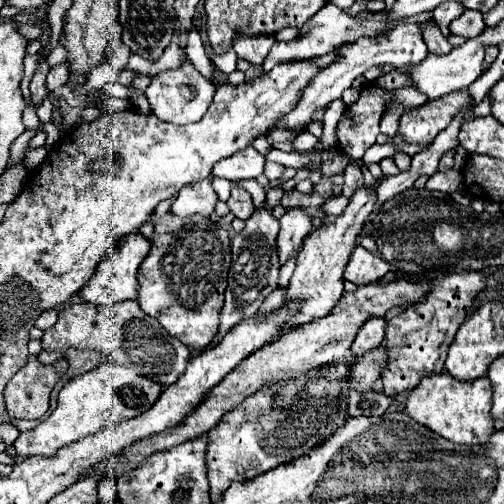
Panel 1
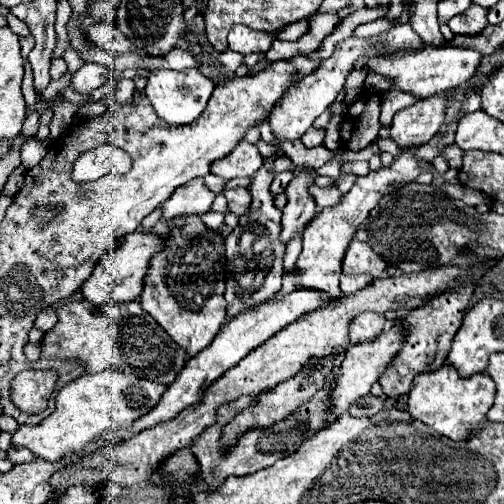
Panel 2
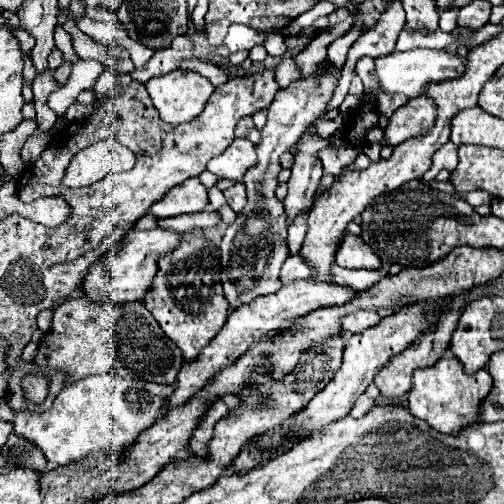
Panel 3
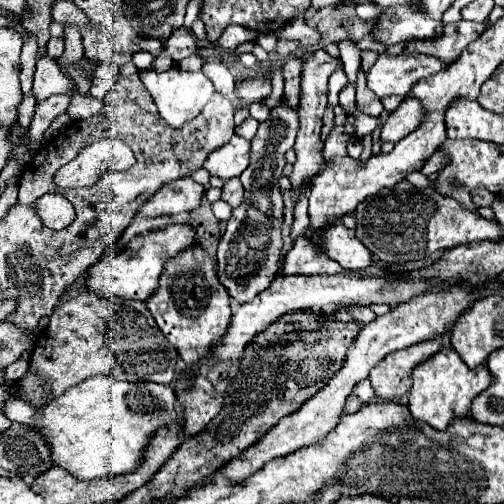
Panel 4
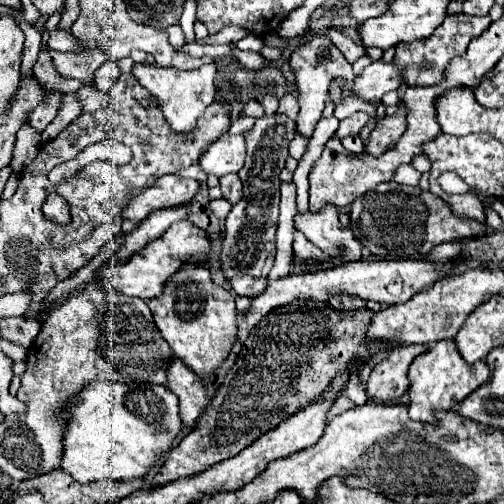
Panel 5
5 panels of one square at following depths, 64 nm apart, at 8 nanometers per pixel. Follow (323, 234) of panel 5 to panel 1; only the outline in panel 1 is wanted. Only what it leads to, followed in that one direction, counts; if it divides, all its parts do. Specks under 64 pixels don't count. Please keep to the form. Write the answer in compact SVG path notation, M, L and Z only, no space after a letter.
M356 246L350 256L350 262L344 270L344 278L362 286L362 284L378 282L388 270L390 270L390 264L386 260L368 252L362 246Z

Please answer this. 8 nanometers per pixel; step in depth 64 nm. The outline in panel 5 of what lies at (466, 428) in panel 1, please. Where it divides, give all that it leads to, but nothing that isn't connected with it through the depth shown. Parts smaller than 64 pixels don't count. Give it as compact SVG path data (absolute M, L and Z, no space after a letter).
M440 340L430 346L428 352L418 356L408 372L410 378L410 418L420 422L438 424L436 412L438 410L454 410L460 400L464 400L470 392L480 388L490 378L490 368L484 360L476 364L468 364L464 358L460 358L460 352L456 352L454 340Z

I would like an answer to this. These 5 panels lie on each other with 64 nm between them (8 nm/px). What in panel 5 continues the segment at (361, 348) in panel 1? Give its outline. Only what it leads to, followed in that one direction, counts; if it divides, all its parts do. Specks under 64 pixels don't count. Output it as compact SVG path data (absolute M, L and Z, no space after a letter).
M336 296L336 298L330 298L330 306L338 312L348 312L348 310L364 310L368 308L364 300L358 300L358 298L350 298L350 296Z

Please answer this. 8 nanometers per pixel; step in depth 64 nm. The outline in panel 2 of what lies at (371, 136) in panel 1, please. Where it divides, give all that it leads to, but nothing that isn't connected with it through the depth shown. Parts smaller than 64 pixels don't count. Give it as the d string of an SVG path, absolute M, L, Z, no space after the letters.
M364 90L362 96L348 106L342 124L340 124L340 138L344 148L348 150L364 150L368 144L376 140L380 130L380 94Z

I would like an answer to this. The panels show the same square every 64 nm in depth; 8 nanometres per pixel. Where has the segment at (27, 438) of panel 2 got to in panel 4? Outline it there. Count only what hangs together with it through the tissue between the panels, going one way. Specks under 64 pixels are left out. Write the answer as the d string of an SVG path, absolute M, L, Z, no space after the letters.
M104 374L92 376L68 388L42 410L34 410L16 398L8 398L6 416L38 430L40 436L44 436L56 466L70 470L80 480L92 480L98 476L124 474L134 470L142 460L144 446L156 428L168 422L178 422L174 402L176 392L172 384L132 384Z

